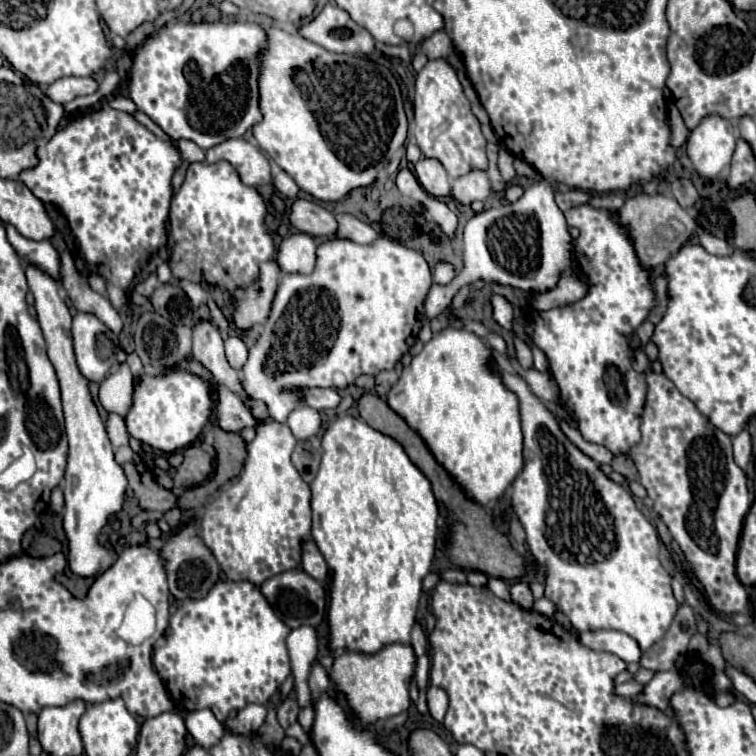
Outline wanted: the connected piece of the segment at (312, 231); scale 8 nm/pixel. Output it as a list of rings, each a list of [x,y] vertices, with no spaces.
[[[296,200],[292,204],[290,222],[300,232],[306,232],[310,236],[336,236],[338,234],[338,222],[334,214],[310,200]]]

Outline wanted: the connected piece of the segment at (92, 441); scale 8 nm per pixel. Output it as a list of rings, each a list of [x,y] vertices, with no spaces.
[[[26,264],[24,270],[26,270],[28,286],[36,298],[34,306],[38,312],[40,328],[46,338],[48,358],[54,364],[58,380],[60,380],[66,434],[70,442],[68,466],[66,466],[66,476],[62,482],[62,492],[66,498],[64,532],[68,538],[68,568],[72,570],[74,576],[92,578],[98,574],[102,558],[110,554],[108,548],[100,544],[98,536],[102,528],[108,524],[108,520],[122,510],[128,480],[126,480],[122,466],[114,460],[114,450],[104,430],[104,422],[98,414],[94,398],[88,390],[88,380],[78,370],[76,356],[74,356],[74,344],[72,344],[72,332],[70,332],[72,316],[68,312],[66,302],[60,298],[60,286],[50,274],[46,274],[36,264]]]

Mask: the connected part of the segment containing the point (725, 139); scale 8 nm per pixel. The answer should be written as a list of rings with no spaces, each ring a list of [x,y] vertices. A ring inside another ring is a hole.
[[[710,114],[690,132],[686,142],[688,158],[700,176],[716,178],[728,168],[736,148],[736,130],[730,120]]]

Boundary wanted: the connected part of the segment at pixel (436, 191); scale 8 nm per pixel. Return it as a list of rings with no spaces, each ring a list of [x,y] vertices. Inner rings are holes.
[[[422,158],[416,164],[416,176],[428,194],[436,198],[446,198],[450,194],[450,178],[438,160]]]

